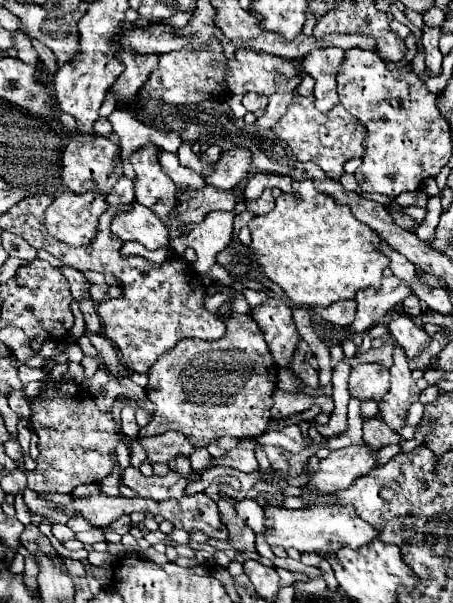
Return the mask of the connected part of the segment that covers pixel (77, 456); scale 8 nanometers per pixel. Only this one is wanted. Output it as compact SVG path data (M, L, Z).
M51 364L41 366L41 370L45 372L43 390L37 398L31 400L29 424L39 438L39 460L37 460L37 468L27 472L29 488L35 490L37 494L45 494L45 492L69 494L79 484L91 484L91 482L99 484L105 476L109 476L113 472L115 446L119 442L123 442L129 448L131 466L139 468L147 460L147 454L137 438L127 438L117 432L111 412L61 410L69 402L71 396L63 396L61 392L59 392L59 396L53 396L53 398L47 396L49 388L57 388L57 384L49 380L51 368L53 368Z

